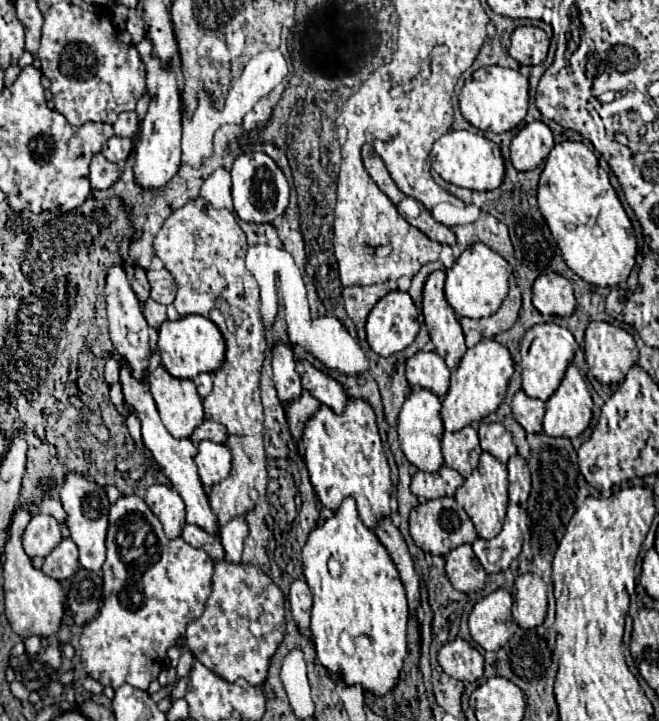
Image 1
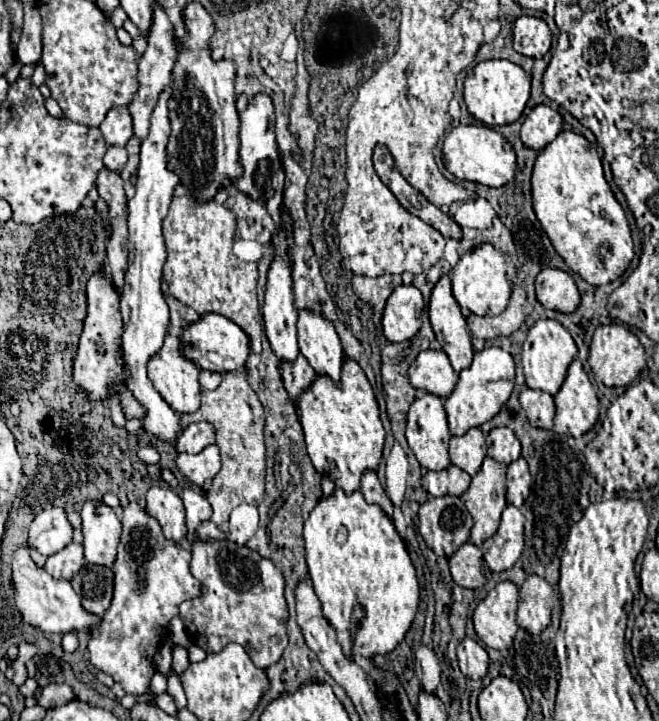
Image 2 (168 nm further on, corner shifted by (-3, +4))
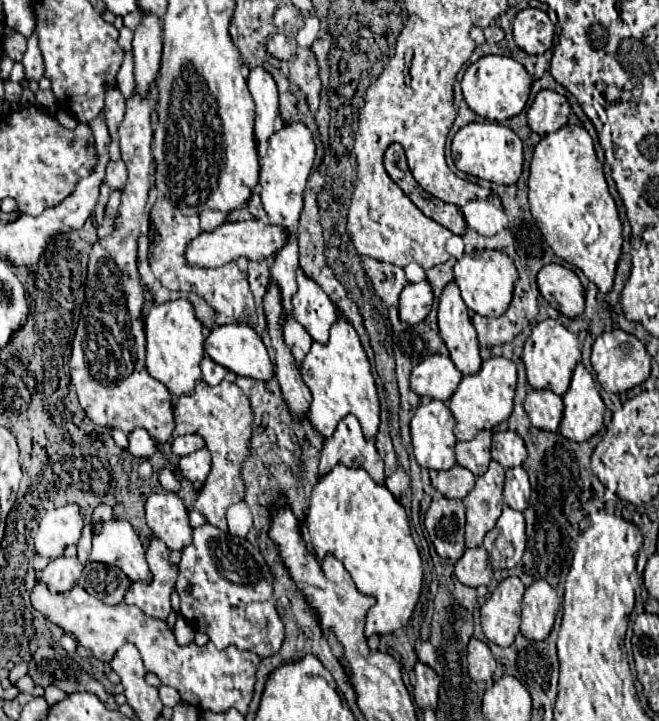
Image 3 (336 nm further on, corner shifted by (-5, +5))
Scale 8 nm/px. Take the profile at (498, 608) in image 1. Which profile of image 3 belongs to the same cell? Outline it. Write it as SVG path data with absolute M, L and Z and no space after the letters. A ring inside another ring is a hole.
M510 576L498 584L488 602L480 608L480 622L486 638L498 646L510 646L520 632L520 604L526 586Z

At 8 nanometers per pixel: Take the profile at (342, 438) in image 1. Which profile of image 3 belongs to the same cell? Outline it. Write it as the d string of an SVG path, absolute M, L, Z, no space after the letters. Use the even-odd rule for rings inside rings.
M338 314L336 322L332 324L330 340L326 344L312 342L308 354L304 356L300 364L300 374L312 392L312 404L310 404L308 418L312 426L324 438L332 436L338 422L350 412L360 420L364 436L368 440L374 440L378 432L378 424L380 424L380 404L378 404L374 376L370 370L366 350L360 344L358 332L342 314Z

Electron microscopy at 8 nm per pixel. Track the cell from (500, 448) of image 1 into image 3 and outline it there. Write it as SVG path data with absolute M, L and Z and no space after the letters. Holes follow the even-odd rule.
M504 430L492 436L492 458L502 464L502 468L520 466L526 460L526 446L524 440L512 432Z

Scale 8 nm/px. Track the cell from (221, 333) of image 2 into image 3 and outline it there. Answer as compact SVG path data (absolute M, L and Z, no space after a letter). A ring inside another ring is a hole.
M226 324L226 326L214 326L214 330L210 332L210 336L204 342L204 350L206 354L222 364L224 368L232 370L238 376L246 376L246 378L254 378L254 380L264 380L268 382L274 376L274 364L268 356L268 350L262 342L262 338L256 334L254 328L246 326L246 324Z

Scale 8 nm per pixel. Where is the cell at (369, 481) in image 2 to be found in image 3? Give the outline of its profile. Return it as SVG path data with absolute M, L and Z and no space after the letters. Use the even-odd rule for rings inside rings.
M348 414L340 420L332 438L324 438L319 474L323 476L338 462L350 468L364 468L378 484L384 484L384 462L374 446L364 438L360 422L356 416Z

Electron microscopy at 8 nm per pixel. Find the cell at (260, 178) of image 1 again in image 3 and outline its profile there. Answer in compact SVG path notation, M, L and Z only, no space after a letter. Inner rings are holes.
M262 66L250 70L248 88L256 102L256 140L258 144L264 144L274 132L278 116L278 88L272 74L268 74L268 70L264 70Z

